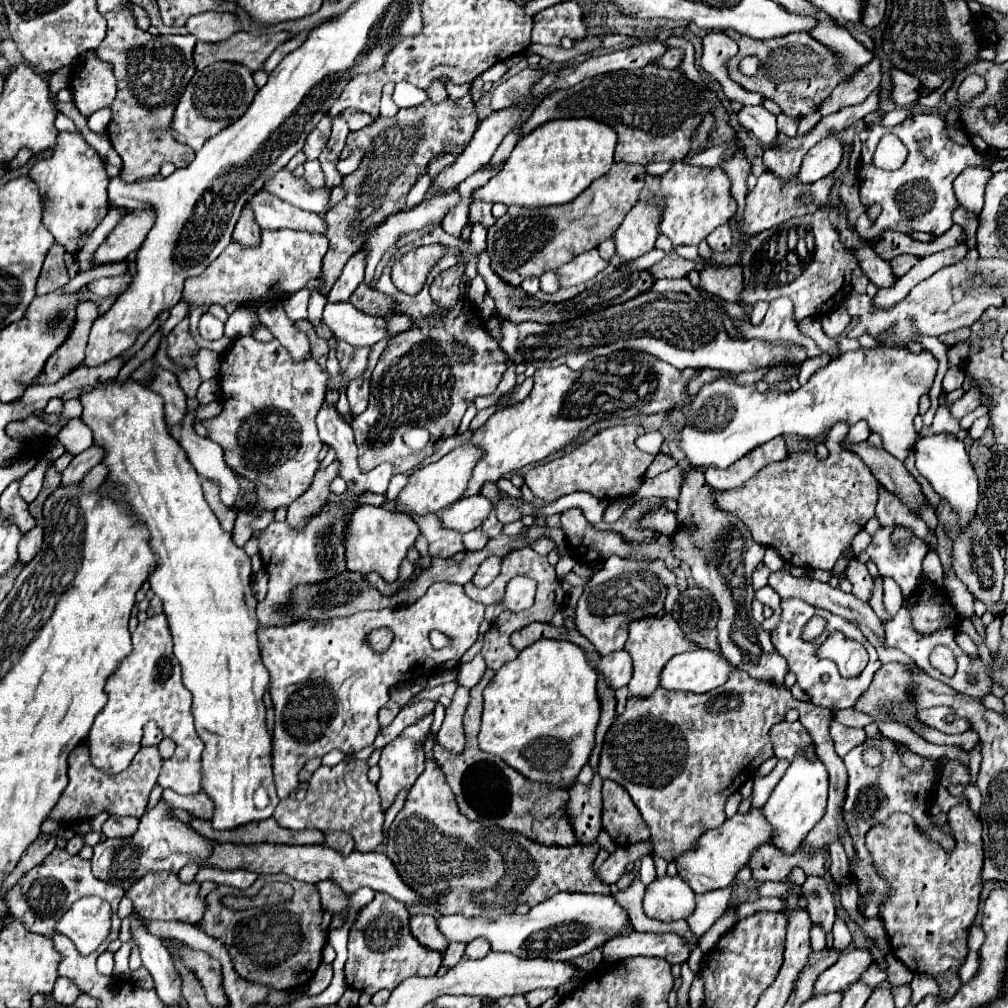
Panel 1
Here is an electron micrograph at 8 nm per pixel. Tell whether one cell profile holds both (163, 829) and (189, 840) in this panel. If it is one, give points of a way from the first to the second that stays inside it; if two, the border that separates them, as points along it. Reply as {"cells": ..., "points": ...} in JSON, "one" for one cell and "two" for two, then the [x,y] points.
{"cells":"one","points":[[176,835]]}

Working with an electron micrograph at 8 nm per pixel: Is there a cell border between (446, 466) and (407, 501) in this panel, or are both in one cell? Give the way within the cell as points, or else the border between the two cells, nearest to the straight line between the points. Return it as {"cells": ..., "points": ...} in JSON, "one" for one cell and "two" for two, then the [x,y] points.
{"cells":"one","points":[[429,485]]}

